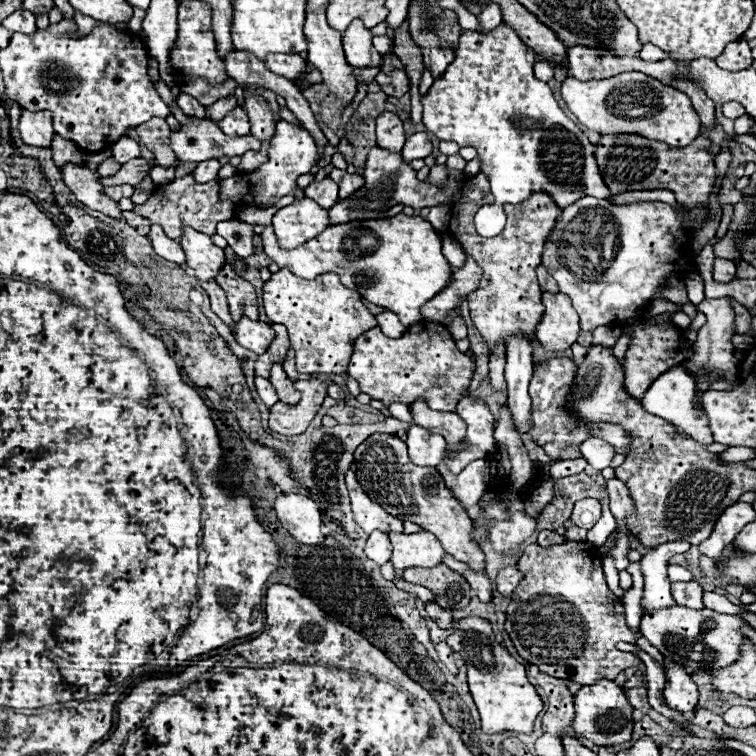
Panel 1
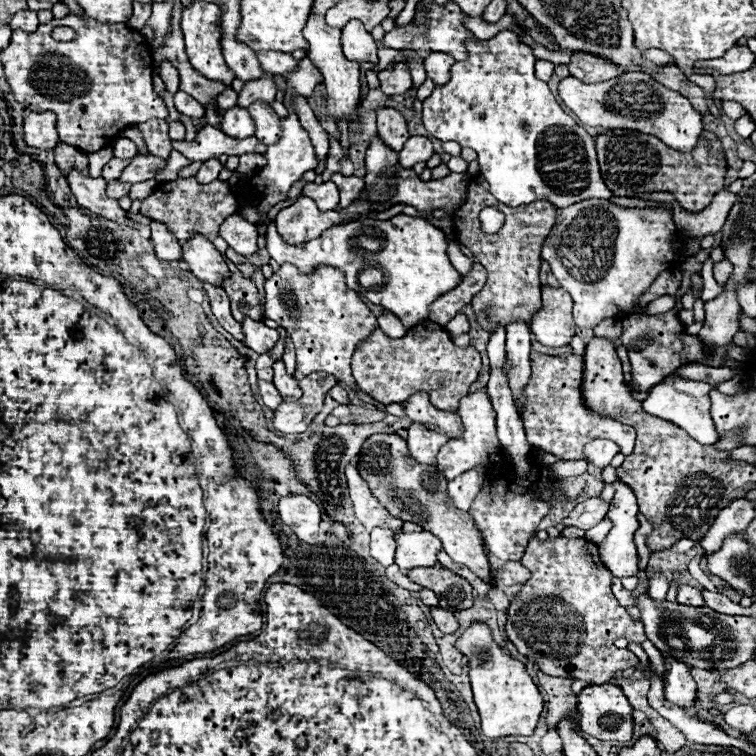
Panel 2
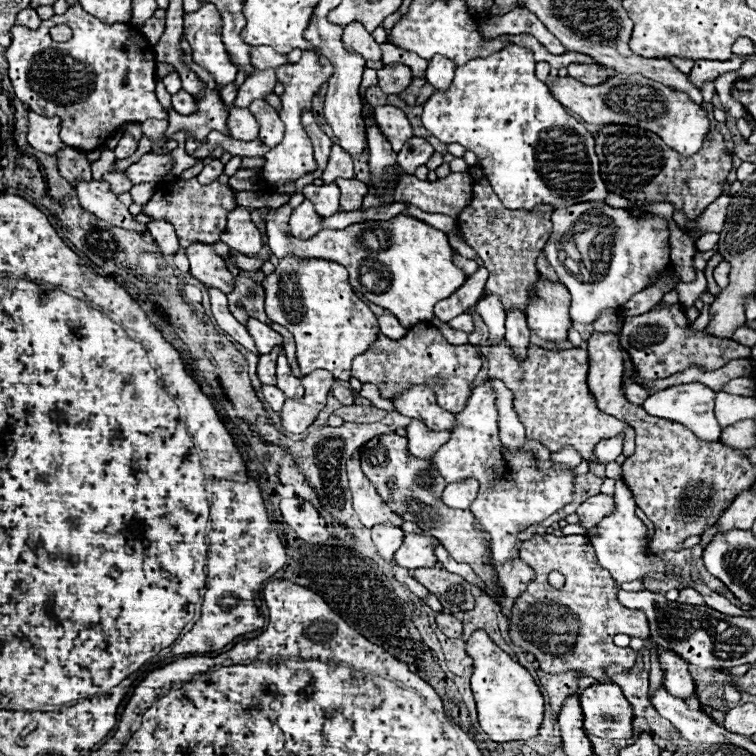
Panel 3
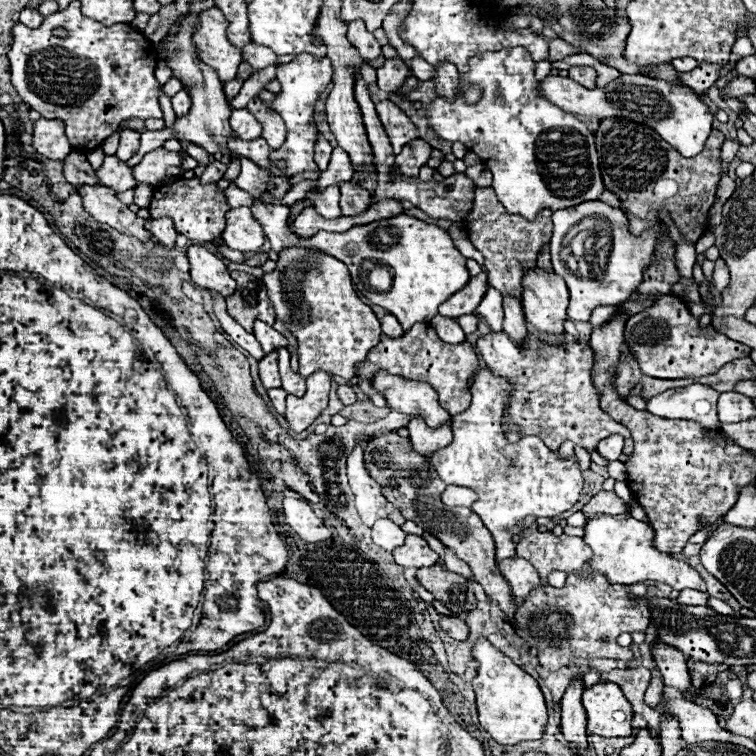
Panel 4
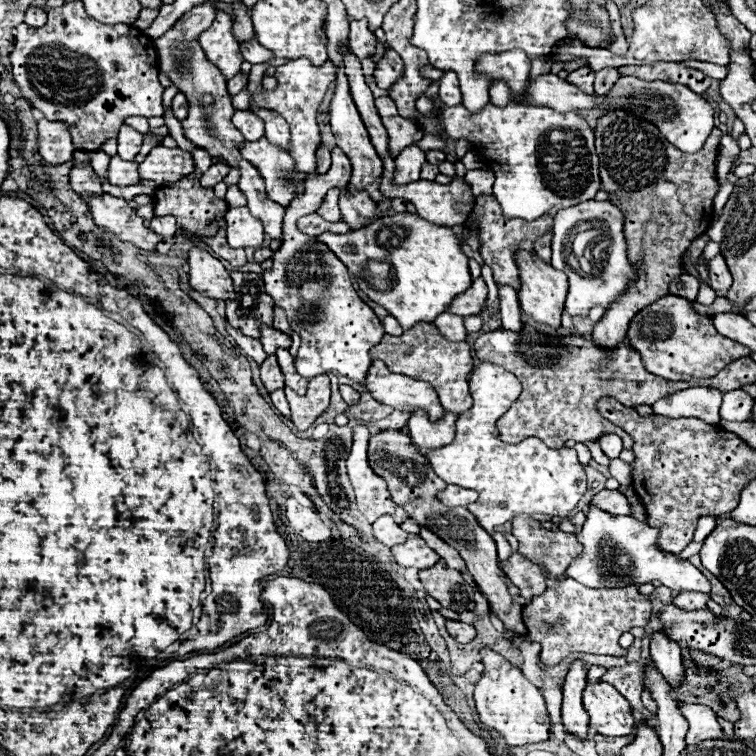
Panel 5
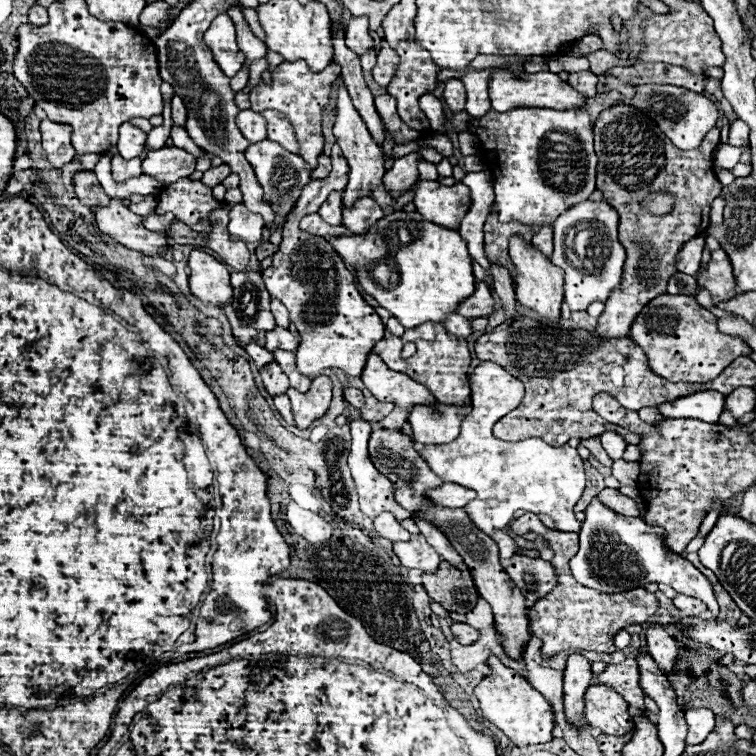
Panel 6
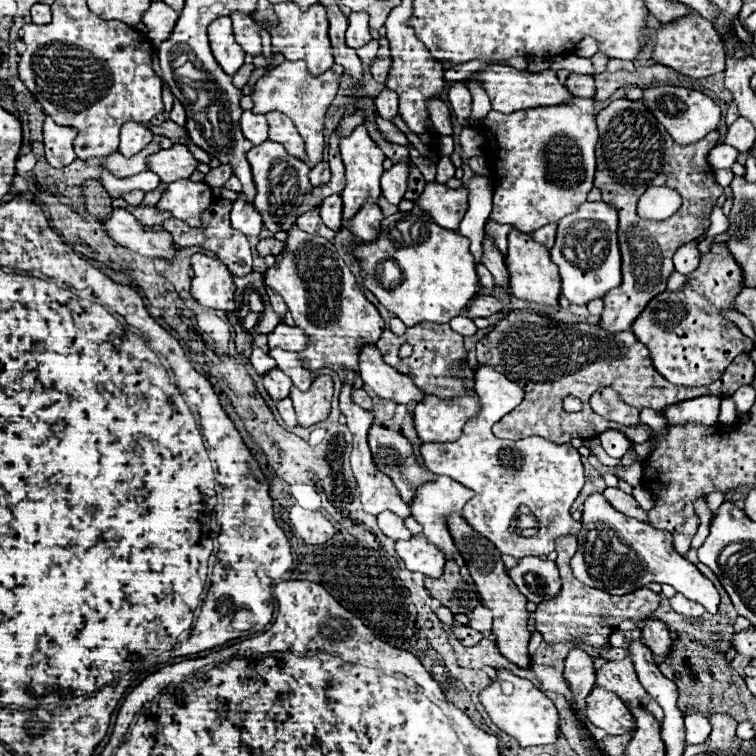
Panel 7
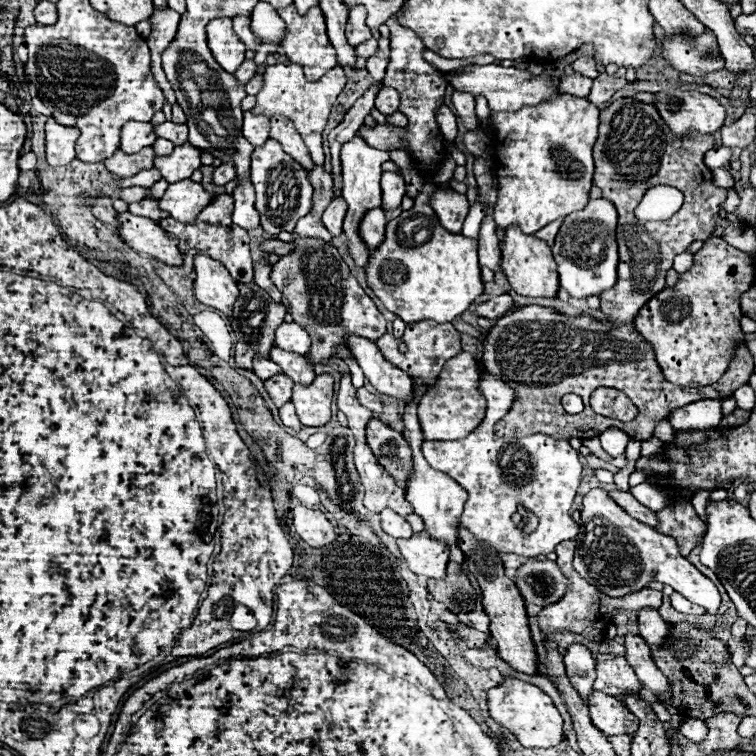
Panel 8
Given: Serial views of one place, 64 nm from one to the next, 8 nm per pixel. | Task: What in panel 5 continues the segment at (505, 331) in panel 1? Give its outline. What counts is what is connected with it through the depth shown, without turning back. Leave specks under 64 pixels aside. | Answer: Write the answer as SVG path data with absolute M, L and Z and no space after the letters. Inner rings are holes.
M482 196L476 200L474 214L478 220L480 230L480 254L484 258L484 264L488 264L494 270L496 284L510 284L514 290L520 288L518 280L518 268L514 264L514 250L528 250L534 252L534 240L542 236L546 230L552 228L552 218L542 216L542 220L526 222L526 220L502 220L502 208L494 200L494 196Z

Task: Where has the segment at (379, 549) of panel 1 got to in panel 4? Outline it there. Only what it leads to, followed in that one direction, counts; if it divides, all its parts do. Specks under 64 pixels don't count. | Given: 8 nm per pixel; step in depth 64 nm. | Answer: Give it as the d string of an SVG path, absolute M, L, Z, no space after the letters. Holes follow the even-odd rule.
M380 518L374 526L372 526L372 538L378 546L382 546L384 550L392 552L396 546L402 546L406 540L406 532L400 530L400 526L396 526L392 520L388 518Z

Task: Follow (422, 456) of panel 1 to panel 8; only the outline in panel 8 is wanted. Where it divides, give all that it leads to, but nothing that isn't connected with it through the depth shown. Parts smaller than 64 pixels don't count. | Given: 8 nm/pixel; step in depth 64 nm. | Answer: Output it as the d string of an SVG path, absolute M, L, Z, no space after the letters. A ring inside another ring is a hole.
M460 352L454 360L448 360L438 376L438 382L424 392L418 404L418 420L424 432L424 440L460 440L466 438L486 412L486 398L480 392L480 372L472 354Z

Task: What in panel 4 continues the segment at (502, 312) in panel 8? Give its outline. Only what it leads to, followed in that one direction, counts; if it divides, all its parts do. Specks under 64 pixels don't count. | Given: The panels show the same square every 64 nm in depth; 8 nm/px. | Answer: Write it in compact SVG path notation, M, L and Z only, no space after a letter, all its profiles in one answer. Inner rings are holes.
M480 272L478 276L470 278L470 282L460 292L456 292L454 296L450 296L438 308L438 312L442 316L448 316L448 318L458 318L458 316L464 316L464 314L474 314L476 308L482 302L482 296L486 294L486 288L488 288L486 274Z

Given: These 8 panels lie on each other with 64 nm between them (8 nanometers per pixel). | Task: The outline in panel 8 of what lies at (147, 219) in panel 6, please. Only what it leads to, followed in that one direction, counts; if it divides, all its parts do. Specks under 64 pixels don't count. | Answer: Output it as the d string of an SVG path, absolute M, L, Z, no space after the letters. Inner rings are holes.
M146 188L144 200L130 204L130 214L144 216L144 218L150 218L150 220L154 220L154 222L158 222L158 220L170 216L168 212L162 212L162 210L158 208L158 200L152 198L152 190L150 190L150 188Z

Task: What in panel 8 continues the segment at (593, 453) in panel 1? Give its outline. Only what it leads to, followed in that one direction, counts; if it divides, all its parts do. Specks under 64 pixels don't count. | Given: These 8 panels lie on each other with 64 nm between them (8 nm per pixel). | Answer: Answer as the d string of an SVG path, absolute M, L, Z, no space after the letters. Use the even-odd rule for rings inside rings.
M610 428L610 430L604 430L600 436L600 442L602 442L602 448L610 454L610 456L620 456L624 450L626 450L626 444L630 440L630 436L626 436L626 432L618 430L618 428Z

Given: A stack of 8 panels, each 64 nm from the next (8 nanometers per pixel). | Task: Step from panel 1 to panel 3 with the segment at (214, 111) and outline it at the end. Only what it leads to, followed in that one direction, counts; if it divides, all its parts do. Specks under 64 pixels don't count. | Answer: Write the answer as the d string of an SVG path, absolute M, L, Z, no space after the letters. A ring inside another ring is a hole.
M232 82L232 84L226 84L220 88L220 96L226 104L226 108L232 108L234 106L234 98L236 98L236 92L238 92L238 86Z

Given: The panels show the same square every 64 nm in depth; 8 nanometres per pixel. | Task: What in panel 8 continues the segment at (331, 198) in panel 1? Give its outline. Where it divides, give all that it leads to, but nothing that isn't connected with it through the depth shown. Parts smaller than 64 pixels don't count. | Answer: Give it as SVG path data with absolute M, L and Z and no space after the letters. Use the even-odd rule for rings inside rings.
M338 196L332 200L332 204L326 208L326 212L322 214L322 222L324 226L330 230L332 236L340 236L342 234L342 220L346 216L346 202Z

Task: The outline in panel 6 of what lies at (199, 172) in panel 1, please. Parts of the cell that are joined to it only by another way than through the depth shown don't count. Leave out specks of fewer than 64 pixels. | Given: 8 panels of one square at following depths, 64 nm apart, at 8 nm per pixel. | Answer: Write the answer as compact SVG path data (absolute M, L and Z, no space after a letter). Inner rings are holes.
M222 164L222 166L216 166L216 168L206 170L204 176L202 176L202 182L204 182L206 186L212 186L212 188L214 188L214 186L222 184L228 174L230 174L230 166L228 166L228 164Z

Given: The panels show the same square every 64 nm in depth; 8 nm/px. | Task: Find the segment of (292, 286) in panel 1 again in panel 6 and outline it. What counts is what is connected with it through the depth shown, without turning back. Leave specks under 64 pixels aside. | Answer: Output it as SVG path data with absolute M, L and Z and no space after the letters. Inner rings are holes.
M332 146L332 172L326 180L310 180L288 216L282 230L284 240L280 250L274 254L270 268L262 272L268 292L288 308L290 320L302 336L296 350L298 370L306 376L318 376L326 368L340 368L350 376L360 376L366 364L368 352L378 340L384 338L386 326L372 306L366 304L362 294L356 290L352 272L346 268L344 260L336 254L330 242L320 236L310 236L298 228L298 220L306 214L318 212L320 204L330 196L330 192L340 192L348 180L348 164L338 146Z

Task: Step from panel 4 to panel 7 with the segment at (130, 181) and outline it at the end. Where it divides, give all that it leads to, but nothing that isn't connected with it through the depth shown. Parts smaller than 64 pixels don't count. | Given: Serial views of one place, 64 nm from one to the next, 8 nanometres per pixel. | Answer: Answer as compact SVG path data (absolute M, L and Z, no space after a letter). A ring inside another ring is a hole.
M154 136L154 140L148 144L143 150L138 152L138 156L132 156L132 158L126 158L122 156L120 152L114 152L110 156L102 158L91 158L86 163L90 166L100 164L106 166L114 176L118 178L126 178L126 176L134 176L134 174L140 174L140 172L146 172L148 170L148 156L158 152L158 140L162 136Z

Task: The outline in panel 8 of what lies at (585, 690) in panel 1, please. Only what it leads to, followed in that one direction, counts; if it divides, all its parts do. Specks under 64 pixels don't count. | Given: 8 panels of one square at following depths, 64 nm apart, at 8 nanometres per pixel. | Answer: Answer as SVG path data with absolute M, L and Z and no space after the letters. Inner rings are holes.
M592 692L590 702L590 718L592 724L608 736L634 734L638 730L638 718L614 696L606 696L604 692Z

